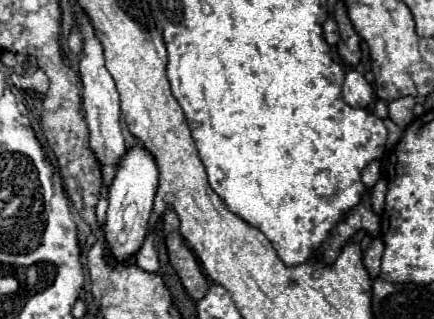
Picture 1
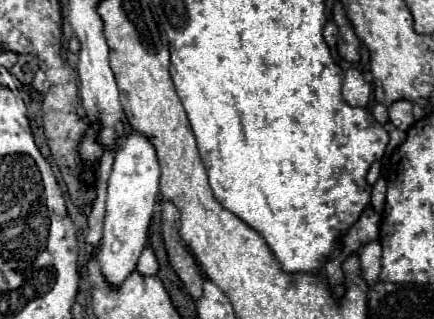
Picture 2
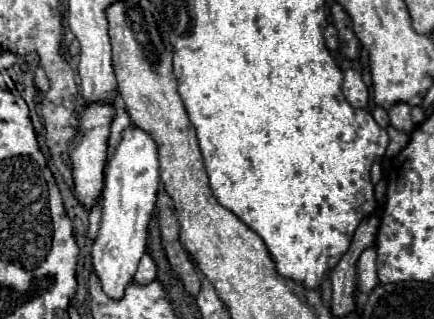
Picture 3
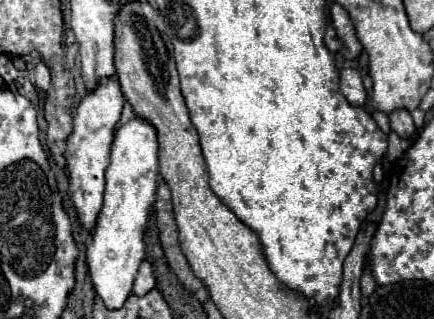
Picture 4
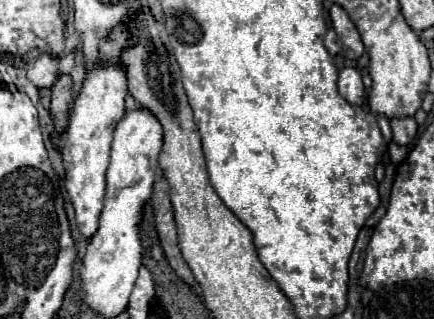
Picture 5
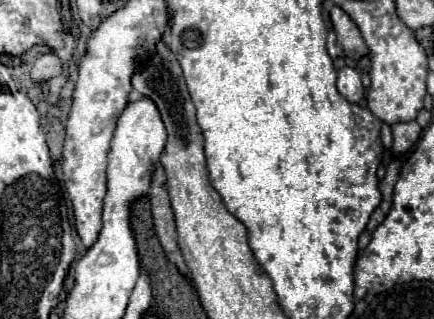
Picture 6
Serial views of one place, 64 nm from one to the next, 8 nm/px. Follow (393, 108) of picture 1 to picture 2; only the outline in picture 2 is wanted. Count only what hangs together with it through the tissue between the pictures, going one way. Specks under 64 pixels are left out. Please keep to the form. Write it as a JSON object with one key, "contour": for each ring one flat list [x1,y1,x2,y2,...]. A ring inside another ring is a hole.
{"contour":[[398,100,394,104,388,106,388,114,390,114,390,122,394,126,398,126,400,130,408,130,414,124,412,118,412,102,410,100]]}

